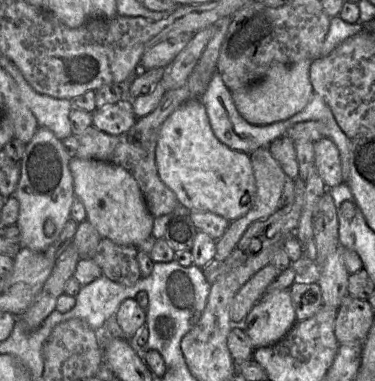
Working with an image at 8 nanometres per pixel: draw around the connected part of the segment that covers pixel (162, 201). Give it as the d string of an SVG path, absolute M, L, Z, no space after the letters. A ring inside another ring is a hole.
M222 17L213 24L214 34L208 41L186 83L177 89L166 91L156 108L149 114L138 118L128 131L120 135L109 135L91 125L77 135L79 147L76 156L81 159L110 162L126 169L137 181L146 206L154 218L171 213L180 204L176 195L162 182L157 172L155 150L160 129L173 111L189 101L193 95L204 90L210 76L217 71L220 48L230 22L231 17Z

